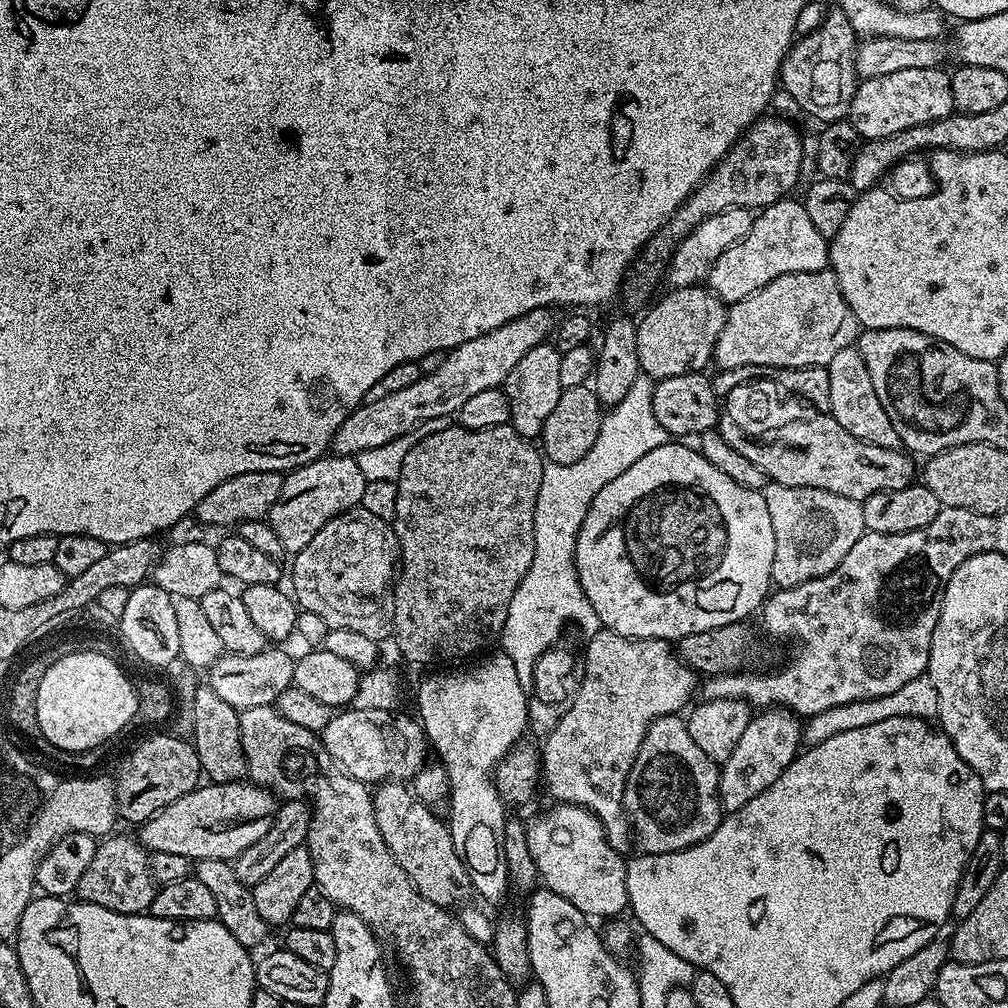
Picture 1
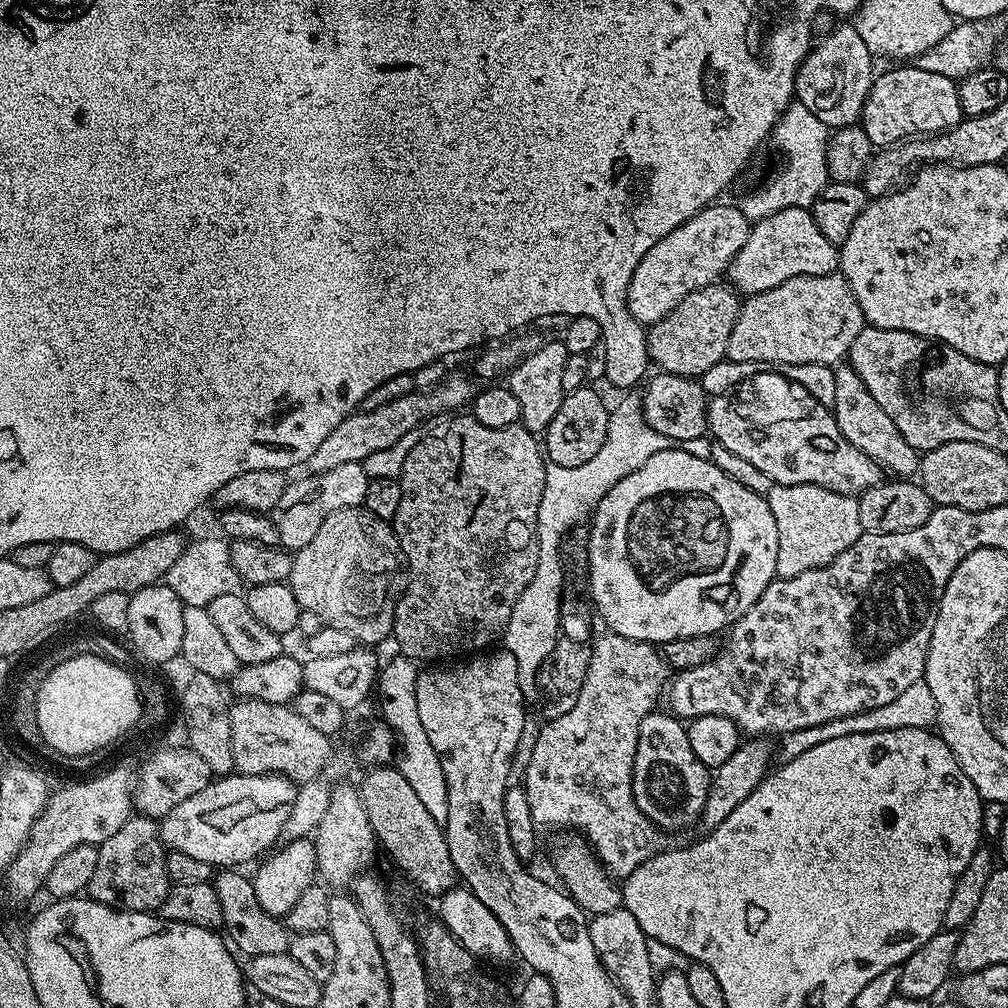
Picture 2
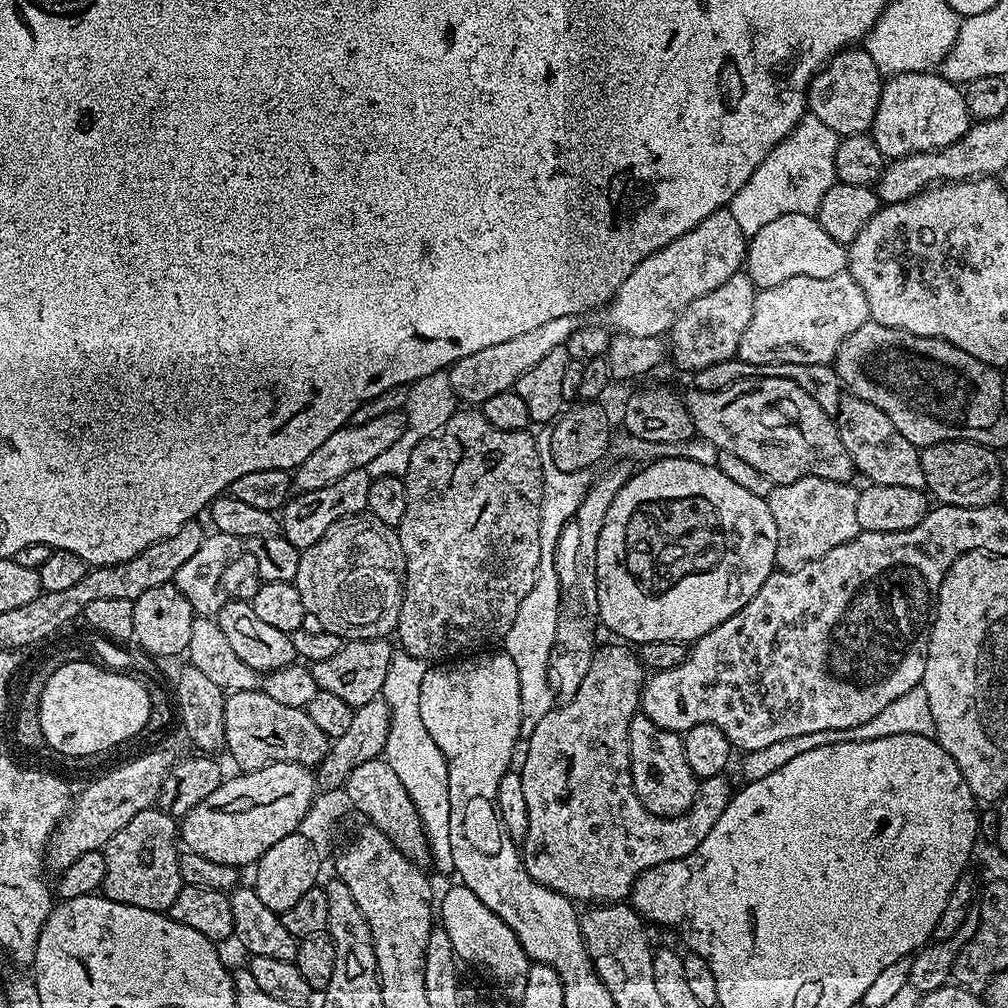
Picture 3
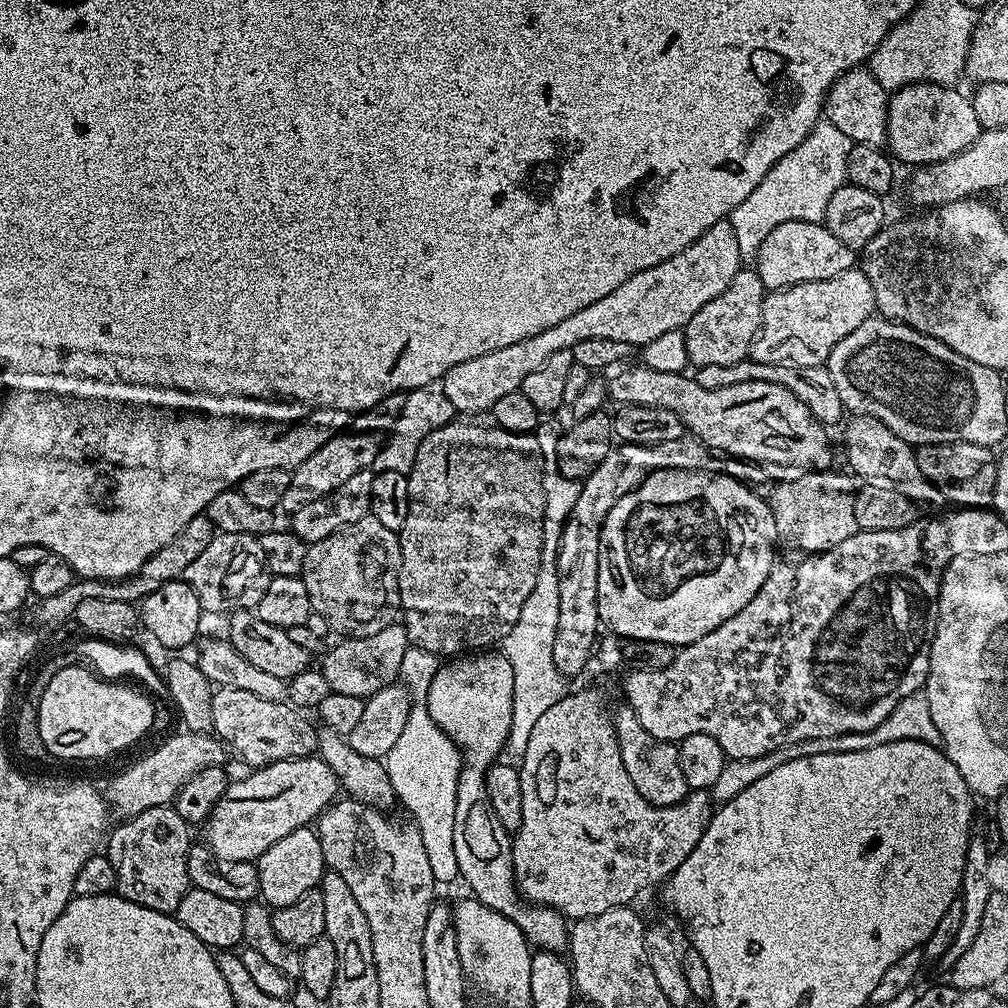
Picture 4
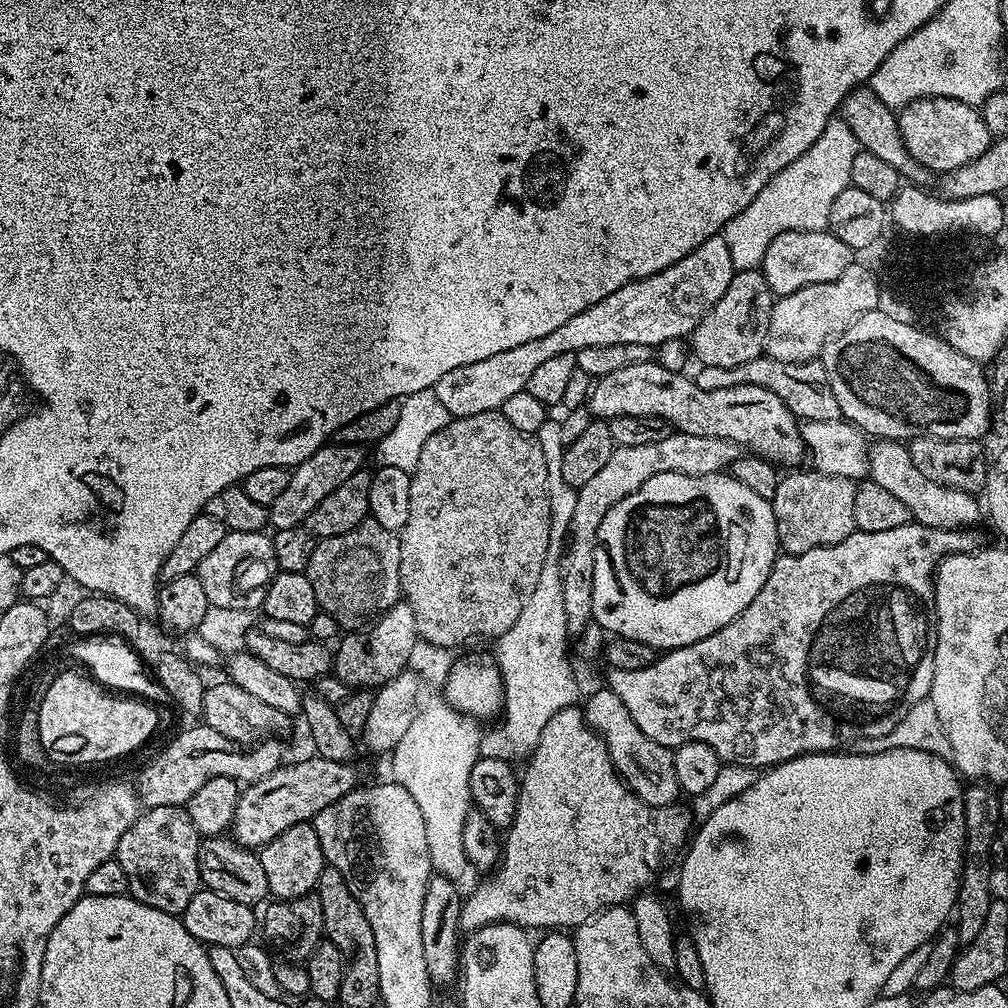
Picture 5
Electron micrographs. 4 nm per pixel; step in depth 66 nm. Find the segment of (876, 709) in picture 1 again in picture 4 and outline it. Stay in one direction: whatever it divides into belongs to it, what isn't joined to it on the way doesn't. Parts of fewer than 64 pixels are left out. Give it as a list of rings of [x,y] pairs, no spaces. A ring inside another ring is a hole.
[[[923,691],[910,694],[890,710],[886,722],[878,722],[874,730],[865,732],[855,732],[854,734],[842,734],[834,738],[818,738],[817,740],[803,740],[797,744],[788,744],[785,748],[774,750],[770,754],[762,754],[762,758],[750,758],[749,760],[729,760],[725,759],[722,766],[722,774],[718,777],[718,782],[710,789],[710,796],[717,805],[732,800],[746,786],[758,782],[758,778],[770,774],[770,770],[775,770],[777,766],[782,766],[782,762],[802,758],[803,756],[813,756],[823,752],[849,752],[850,750],[870,750],[873,746],[882,746],[882,742],[902,742],[903,740],[917,740],[927,744],[940,744],[938,726],[934,726],[934,718],[930,715],[930,702],[926,699]]]

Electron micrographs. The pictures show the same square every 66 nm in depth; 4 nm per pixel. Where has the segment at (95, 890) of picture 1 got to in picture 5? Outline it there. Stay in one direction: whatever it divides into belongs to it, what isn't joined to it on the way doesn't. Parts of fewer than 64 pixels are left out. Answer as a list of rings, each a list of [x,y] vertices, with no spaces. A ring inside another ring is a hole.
[[[158,806],[141,811],[134,826],[122,834],[114,857],[126,870],[127,895],[171,916],[183,914],[190,906],[190,898],[202,888],[198,870],[201,839],[187,807]]]

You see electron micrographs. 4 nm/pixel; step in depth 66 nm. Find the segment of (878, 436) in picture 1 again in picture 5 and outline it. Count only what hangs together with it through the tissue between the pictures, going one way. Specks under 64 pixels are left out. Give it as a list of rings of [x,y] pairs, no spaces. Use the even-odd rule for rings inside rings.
[[[877,439],[868,449],[868,476],[882,490],[897,496],[906,505],[909,517],[922,526],[935,528],[967,528],[971,529],[982,520],[982,504],[970,492],[954,490],[950,486],[938,486],[930,482],[910,462],[907,447],[899,440]]]

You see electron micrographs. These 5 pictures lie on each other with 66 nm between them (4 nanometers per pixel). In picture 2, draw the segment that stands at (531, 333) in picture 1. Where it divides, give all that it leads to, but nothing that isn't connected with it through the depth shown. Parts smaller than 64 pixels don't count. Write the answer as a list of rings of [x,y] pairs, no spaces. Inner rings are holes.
[[[448,376],[441,384],[433,386],[429,392],[414,391],[406,394],[402,398],[394,398],[394,402],[386,402],[386,406],[378,406],[378,410],[359,410],[347,416],[342,422],[338,422],[338,426],[334,426],[334,430],[330,430],[330,435],[318,445],[318,450],[314,450],[314,454],[310,454],[306,465],[309,473],[325,472],[326,470],[335,470],[337,466],[346,466],[346,462],[361,463],[366,458],[370,458],[370,454],[378,454],[378,450],[390,450],[390,446],[394,446],[402,438],[406,438],[406,434],[416,432],[419,429],[420,420],[424,420],[427,416],[432,416],[435,412],[444,412],[447,408],[456,408],[452,410],[460,410],[460,408],[469,403],[474,396],[474,387],[464,376]]]

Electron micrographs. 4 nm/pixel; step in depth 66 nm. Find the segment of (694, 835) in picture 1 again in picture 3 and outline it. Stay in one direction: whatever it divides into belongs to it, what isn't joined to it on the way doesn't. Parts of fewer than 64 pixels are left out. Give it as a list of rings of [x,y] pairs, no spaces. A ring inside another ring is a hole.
[[[637,714],[628,727],[628,756],[632,760],[632,788],[646,810],[659,816],[680,818],[695,805],[698,777],[690,770],[690,762],[686,762],[681,733],[662,730]]]

